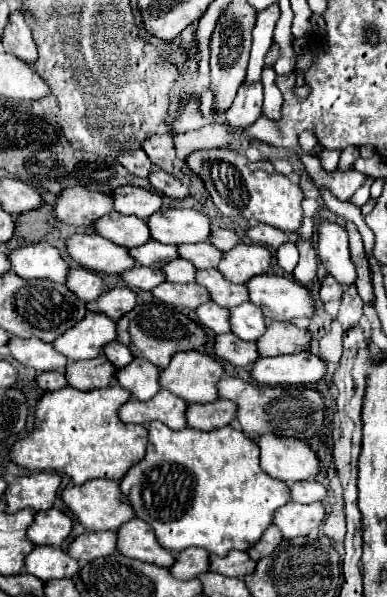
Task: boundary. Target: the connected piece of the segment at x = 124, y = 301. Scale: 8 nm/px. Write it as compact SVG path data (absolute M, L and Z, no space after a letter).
M112 288L108 292L104 292L98 302L88 302L86 308L90 308L90 312L102 312L104 316L110 316L110 320L120 320L126 312L130 312L136 304L136 296L130 288Z

